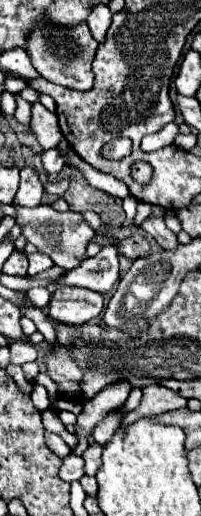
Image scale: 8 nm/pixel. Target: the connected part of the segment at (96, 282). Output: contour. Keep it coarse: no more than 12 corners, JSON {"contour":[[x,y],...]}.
{"contour":[[103,247],[55,283],[109,293],[119,279],[115,247]]}

